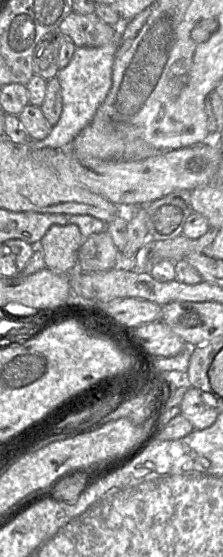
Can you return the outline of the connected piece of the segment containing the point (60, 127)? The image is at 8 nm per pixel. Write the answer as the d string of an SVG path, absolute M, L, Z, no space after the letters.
M113 26L113 27L119 27L118 31L117 31L117 37L115 40L113 40L112 42L102 46L102 47L76 47L75 52L72 56L72 59L70 60L69 64L63 68L63 69L59 69L58 73L56 75L56 78L58 79L60 86L61 86L61 94L62 94L62 113L60 115L60 118L58 120L58 122L56 123L55 126L51 127L51 130L48 134L48 136L43 139L43 140L39 140L39 141L34 141L34 140L29 140L27 142L26 145L28 145L28 147L30 149L43 149L43 148L53 148L53 149L61 149L64 147L70 147L73 140L75 139L75 137L80 133L80 131L85 128L93 119L98 107L103 103L103 101L105 100L111 85L112 85L112 69L113 69L113 64L114 64L114 58L115 58L115 54L117 52L118 46L119 46L119 42L120 39L122 37L122 27L121 26Z

